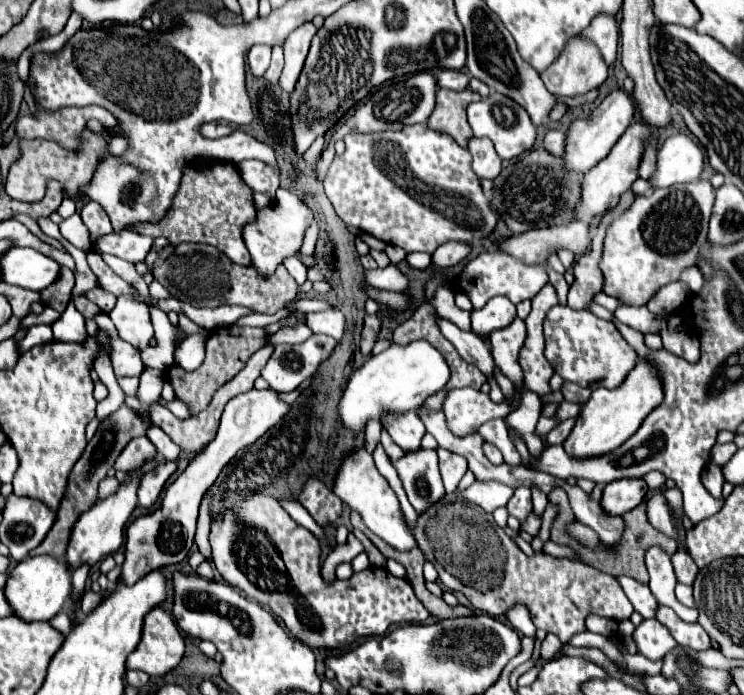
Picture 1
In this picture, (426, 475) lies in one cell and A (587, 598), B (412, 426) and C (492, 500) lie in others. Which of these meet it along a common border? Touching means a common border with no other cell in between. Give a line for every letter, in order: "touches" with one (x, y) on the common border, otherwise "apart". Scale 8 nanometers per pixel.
A: touches (433, 504)
B: touches (412, 450)
C: apart

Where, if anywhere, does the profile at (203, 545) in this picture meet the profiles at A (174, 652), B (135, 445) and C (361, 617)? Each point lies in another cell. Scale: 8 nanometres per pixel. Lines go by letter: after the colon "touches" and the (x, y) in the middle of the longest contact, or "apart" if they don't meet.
A: apart
B: apart
C: touches (209, 541)

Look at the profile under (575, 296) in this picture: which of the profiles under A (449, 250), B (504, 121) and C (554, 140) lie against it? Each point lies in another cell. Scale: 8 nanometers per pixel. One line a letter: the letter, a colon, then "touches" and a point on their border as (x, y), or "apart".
A: apart
B: apart
C: apart

